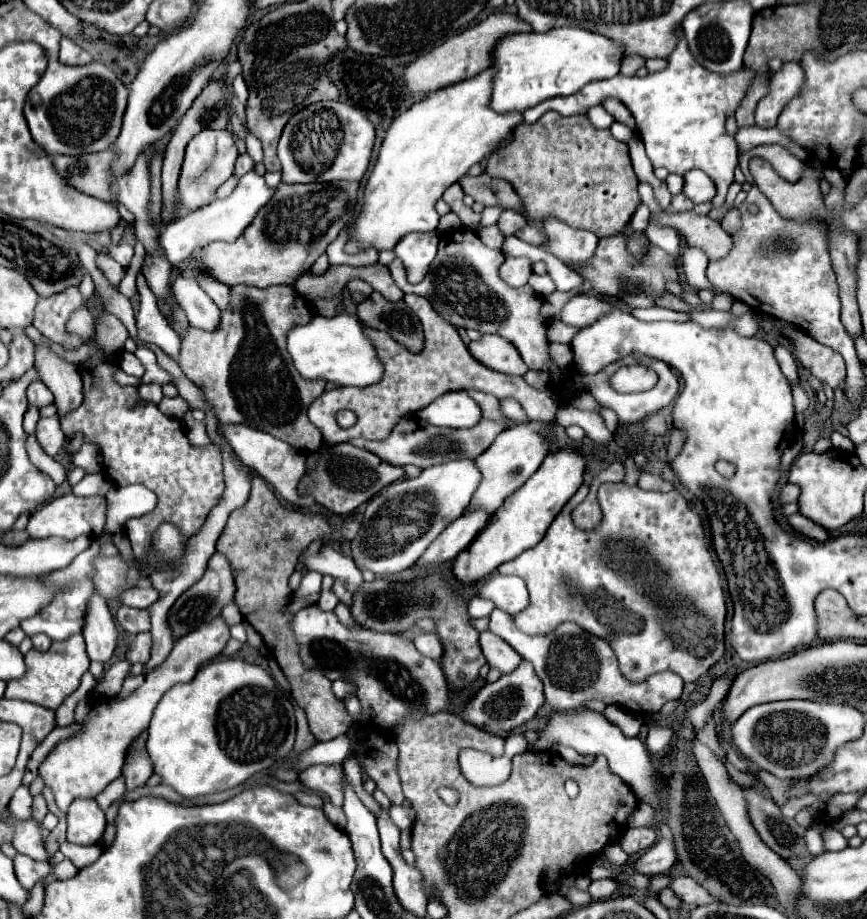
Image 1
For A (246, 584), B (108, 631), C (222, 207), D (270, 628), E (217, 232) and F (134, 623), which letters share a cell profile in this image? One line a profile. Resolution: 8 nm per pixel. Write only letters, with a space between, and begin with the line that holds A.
A D
B
C E
F

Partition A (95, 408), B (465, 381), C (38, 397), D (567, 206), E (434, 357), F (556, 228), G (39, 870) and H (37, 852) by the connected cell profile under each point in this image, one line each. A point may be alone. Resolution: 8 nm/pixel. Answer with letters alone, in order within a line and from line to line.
A
B E
C
D
F
G
H

